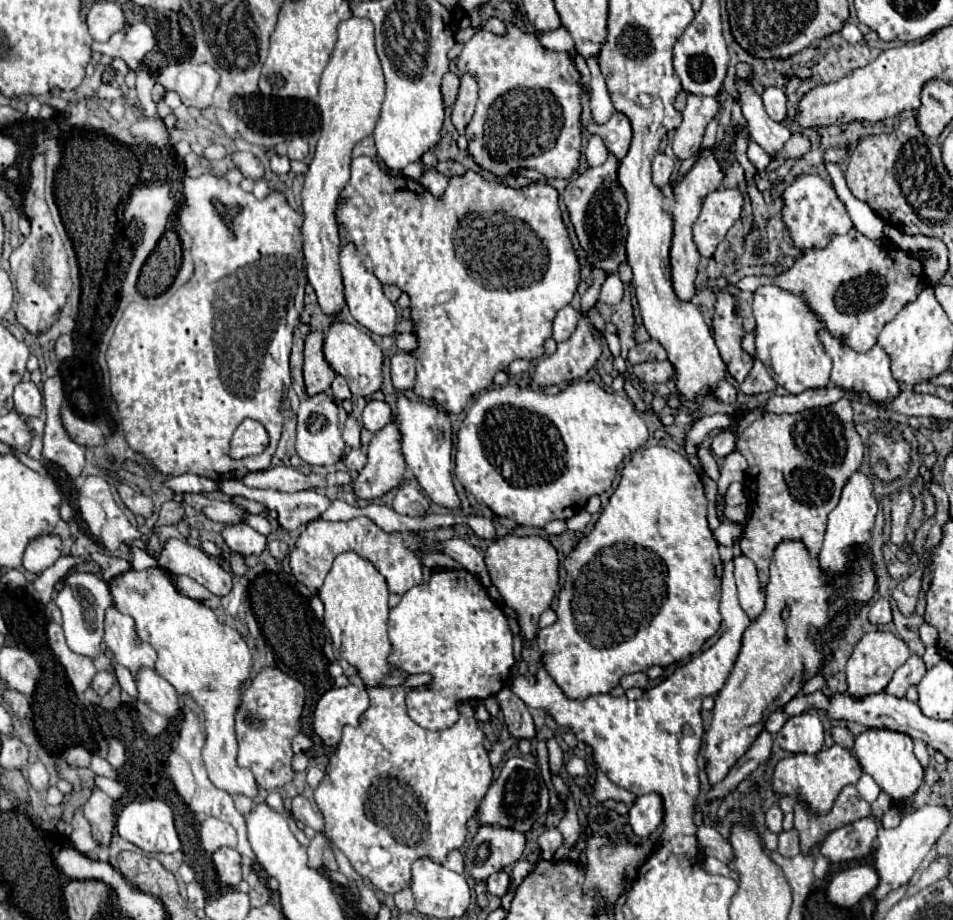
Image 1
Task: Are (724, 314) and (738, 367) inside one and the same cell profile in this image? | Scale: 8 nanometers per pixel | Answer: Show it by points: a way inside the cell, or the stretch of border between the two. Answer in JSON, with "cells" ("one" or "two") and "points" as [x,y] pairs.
{"cells":"one","points":[[728,318]]}

